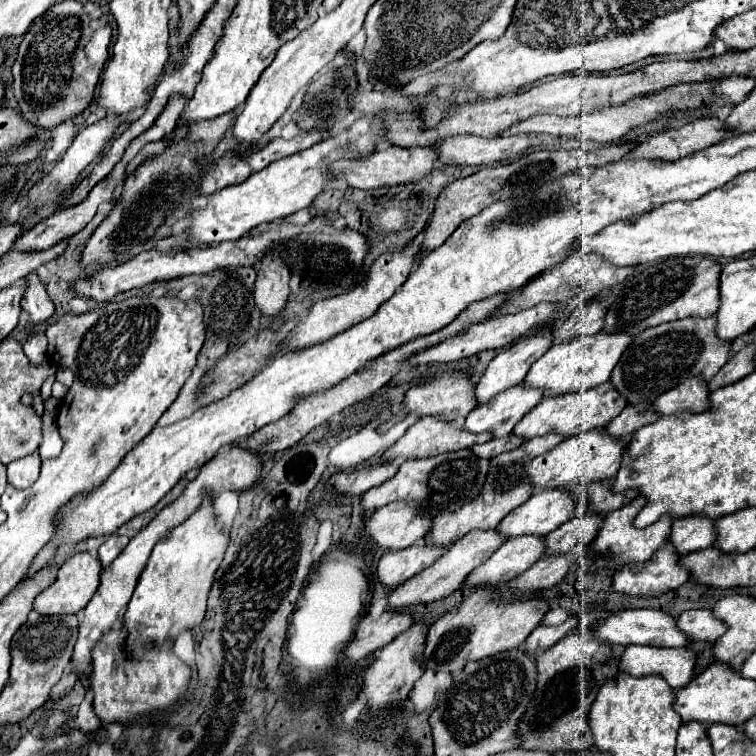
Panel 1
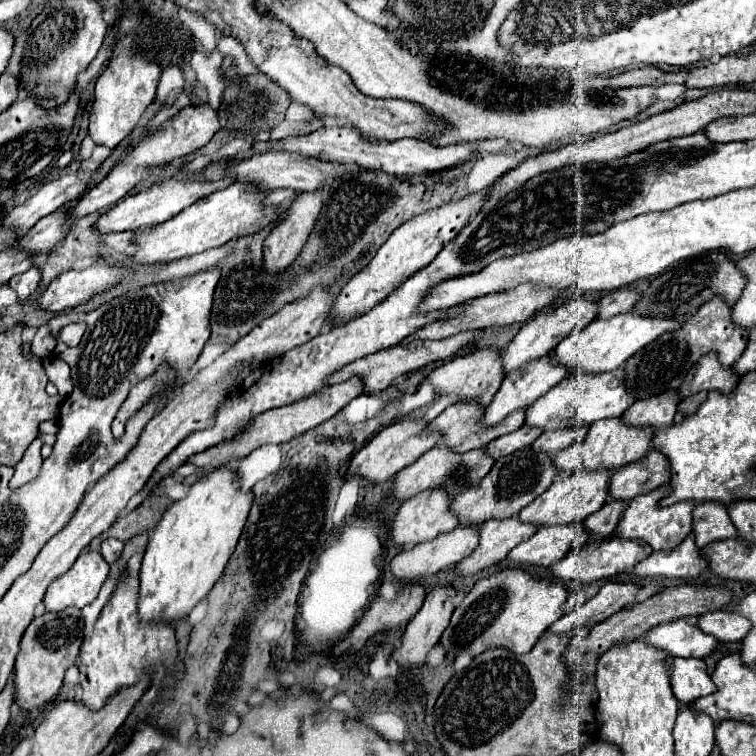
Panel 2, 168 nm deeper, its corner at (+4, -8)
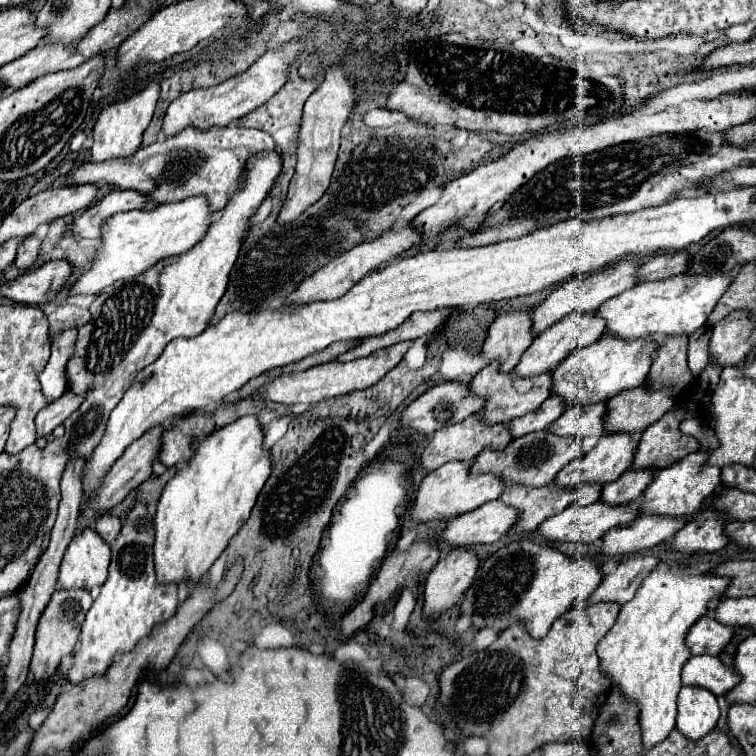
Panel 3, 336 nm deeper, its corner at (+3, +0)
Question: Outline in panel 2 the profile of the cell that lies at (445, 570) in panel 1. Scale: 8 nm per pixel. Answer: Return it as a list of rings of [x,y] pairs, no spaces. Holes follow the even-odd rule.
[[[515,516],[505,520],[489,520],[479,528],[479,546],[455,566],[459,576],[473,576],[497,562],[501,562],[509,550],[535,534],[533,524],[523,524]]]

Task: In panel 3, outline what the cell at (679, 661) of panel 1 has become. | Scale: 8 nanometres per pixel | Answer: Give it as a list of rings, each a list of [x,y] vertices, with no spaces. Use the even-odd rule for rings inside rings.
[[[692,656],[682,668],[682,684],[702,686],[716,696],[730,692],[738,682],[738,672],[722,664],[716,656]]]

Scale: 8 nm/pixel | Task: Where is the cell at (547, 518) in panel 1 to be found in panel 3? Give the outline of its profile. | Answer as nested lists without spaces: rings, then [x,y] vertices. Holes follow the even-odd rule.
[[[626,432],[604,434],[588,454],[578,456],[578,460],[570,462],[556,476],[556,484],[560,488],[574,488],[582,480],[600,484],[614,482],[632,466],[636,446],[638,440]]]

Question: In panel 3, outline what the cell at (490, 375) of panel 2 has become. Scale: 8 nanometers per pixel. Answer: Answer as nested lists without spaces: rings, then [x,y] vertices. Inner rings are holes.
[[[532,308],[500,312],[490,324],[488,338],[482,346],[482,354],[490,360],[500,360],[502,372],[510,372],[534,340],[530,314]]]

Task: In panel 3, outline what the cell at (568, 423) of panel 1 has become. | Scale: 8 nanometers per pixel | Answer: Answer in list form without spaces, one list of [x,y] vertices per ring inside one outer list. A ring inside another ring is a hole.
[[[614,336],[598,338],[594,344],[586,348],[574,350],[558,368],[554,370],[554,394],[560,394],[566,402],[566,408],[574,404],[596,404],[606,402],[622,390],[630,390],[640,386],[652,366],[654,356],[654,336],[646,336],[642,340],[614,340]]]

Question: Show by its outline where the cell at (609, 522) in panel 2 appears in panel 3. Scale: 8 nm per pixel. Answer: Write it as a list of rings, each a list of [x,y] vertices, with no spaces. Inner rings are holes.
[[[628,468],[626,474],[622,474],[618,480],[614,480],[602,488],[600,500],[610,504],[610,506],[636,500],[646,490],[646,486],[650,484],[654,472],[656,472],[654,468],[646,468],[646,470]]]

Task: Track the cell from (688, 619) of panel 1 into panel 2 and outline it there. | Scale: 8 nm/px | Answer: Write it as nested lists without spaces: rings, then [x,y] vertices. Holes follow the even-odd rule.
[[[723,610],[699,616],[697,626],[701,632],[715,636],[719,642],[739,642],[751,628],[747,618]]]

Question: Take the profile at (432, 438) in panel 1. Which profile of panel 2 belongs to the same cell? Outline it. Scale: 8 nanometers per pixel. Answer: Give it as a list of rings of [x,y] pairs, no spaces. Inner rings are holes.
[[[457,402],[457,404],[449,406],[447,410],[443,410],[433,422],[429,422],[429,430],[441,434],[441,440],[437,442],[437,446],[445,446],[453,452],[469,452],[469,450],[485,448],[491,440],[495,440],[503,434],[509,434],[513,430],[519,430],[523,426],[523,420],[525,420],[525,410],[521,410],[521,412],[513,412],[511,416],[507,416],[501,424],[487,428],[479,422],[481,414],[483,414],[483,408],[477,406],[475,402]]]

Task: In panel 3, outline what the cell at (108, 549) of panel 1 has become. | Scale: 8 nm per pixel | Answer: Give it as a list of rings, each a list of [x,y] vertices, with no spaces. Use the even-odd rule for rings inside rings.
[[[100,514],[96,518],[96,532],[108,542],[112,544],[120,532],[120,518],[118,516],[112,516],[112,514]]]

